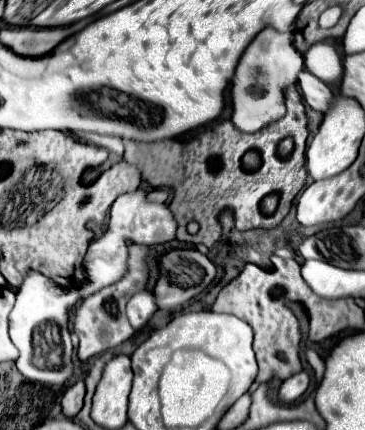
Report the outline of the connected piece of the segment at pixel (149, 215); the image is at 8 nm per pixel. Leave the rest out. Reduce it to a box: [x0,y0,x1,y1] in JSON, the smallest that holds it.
[81,189,177,297]

